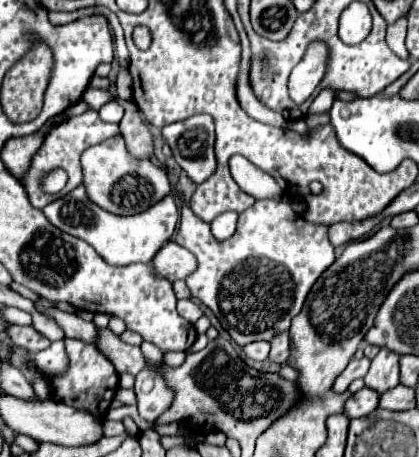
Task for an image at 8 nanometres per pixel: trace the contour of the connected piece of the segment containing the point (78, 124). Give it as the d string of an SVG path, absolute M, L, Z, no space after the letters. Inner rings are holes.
M91 106L83 114L73 116L73 118L67 118L65 122L61 122L59 126L55 126L45 136L45 142L41 144L41 150L37 150L37 156L33 156L33 162L31 162L29 170L21 178L31 204L35 208L45 208L47 204L51 204L51 196L49 194L41 194L41 190L39 190L39 176L45 170L51 170L51 168L65 168L67 170L69 180L67 180L67 186L65 186L65 194L69 194L71 190L75 190L77 186L81 186L81 166L79 166L81 152L87 150L89 146L95 146L95 144L99 144L103 140L109 140L113 136L117 136L117 132L103 130L103 120L99 120L99 116L95 116L95 110Z

